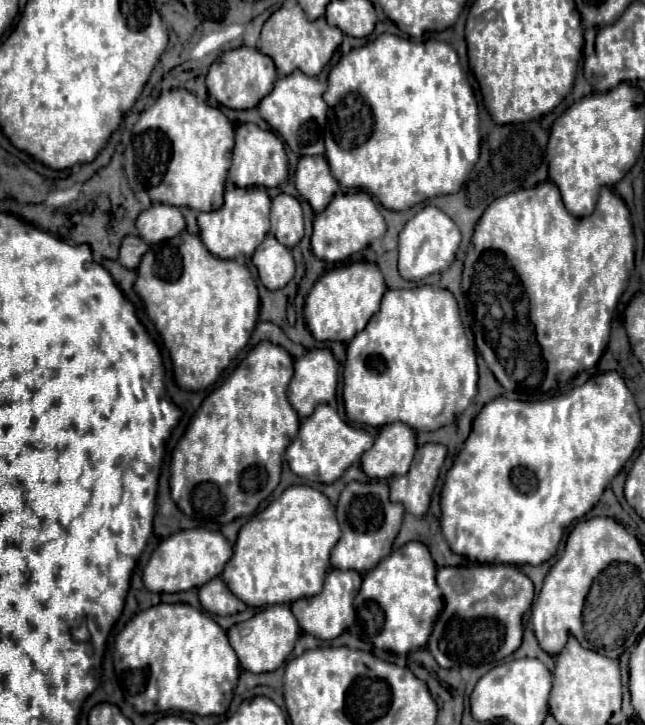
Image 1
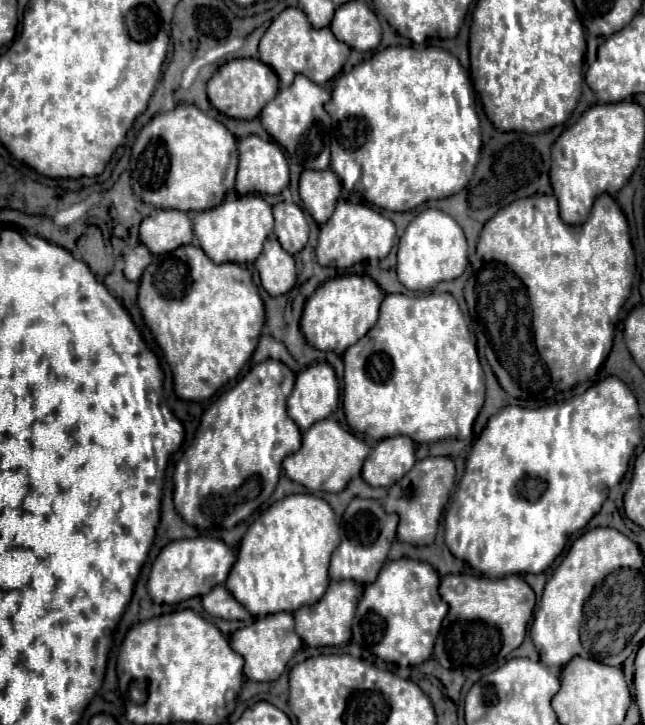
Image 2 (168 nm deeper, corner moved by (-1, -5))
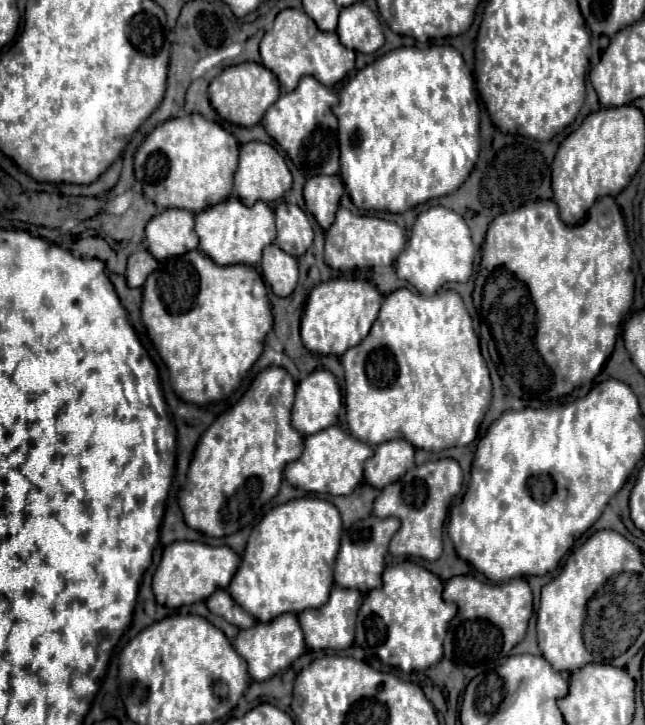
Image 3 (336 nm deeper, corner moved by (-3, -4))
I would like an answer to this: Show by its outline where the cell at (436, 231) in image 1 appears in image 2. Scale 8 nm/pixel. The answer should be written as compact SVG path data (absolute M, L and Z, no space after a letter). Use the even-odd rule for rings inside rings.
M428 208L420 212L406 228L404 238L400 238L398 244L398 280L408 290L430 290L438 282L454 280L462 276L468 264L468 244L464 238L462 228L454 218L444 214L442 210Z

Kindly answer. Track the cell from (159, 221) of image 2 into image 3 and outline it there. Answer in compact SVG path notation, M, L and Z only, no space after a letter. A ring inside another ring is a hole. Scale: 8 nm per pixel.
M166 209L150 219L146 225L148 251L156 259L184 255L198 247L194 231L194 213L186 209Z

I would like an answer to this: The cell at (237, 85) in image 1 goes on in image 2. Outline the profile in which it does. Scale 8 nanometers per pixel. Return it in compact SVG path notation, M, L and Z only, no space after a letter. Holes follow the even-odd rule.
M252 58L230 60L228 64L220 66L216 70L216 74L210 78L206 92L208 92L210 104L218 112L222 112L230 118L236 118L236 120L252 120L260 114L264 104L268 104L268 100L272 100L272 96L276 96L278 76L276 76L276 72L272 72L272 68L268 68L260 60L252 60Z

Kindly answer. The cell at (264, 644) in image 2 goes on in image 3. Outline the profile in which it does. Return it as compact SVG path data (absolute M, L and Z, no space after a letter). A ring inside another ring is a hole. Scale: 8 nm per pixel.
M284 613L270 623L256 623L252 629L244 629L234 639L234 649L246 659L248 673L254 681L264 681L284 669L290 667L294 659L298 659L306 651L306 643L302 639L302 629L298 627L298 619L294 613Z

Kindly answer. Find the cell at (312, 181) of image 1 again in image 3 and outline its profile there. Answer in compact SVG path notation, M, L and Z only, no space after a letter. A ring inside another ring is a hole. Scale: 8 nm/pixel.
M314 175L304 185L306 209L314 215L322 229L328 229L334 223L340 197L344 193L344 183L340 175Z

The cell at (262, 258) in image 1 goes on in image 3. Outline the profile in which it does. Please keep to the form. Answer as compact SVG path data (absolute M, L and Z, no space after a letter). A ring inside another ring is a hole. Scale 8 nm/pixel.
M268 245L262 255L262 275L264 281L272 287L274 295L288 297L298 283L298 261L294 271L294 257L282 251L278 245Z

